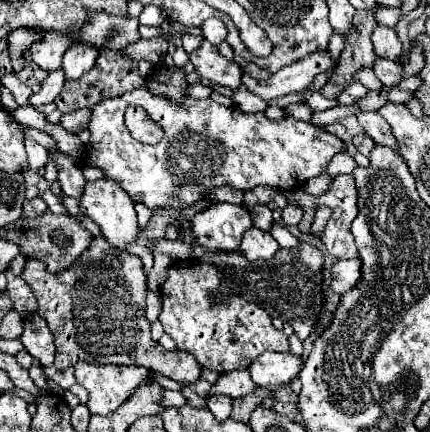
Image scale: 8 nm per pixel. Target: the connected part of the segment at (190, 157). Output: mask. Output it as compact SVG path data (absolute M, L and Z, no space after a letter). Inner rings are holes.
M135 89L127 91L119 97L101 99L97 105L91 107L91 119L89 127L91 139L85 147L83 165L99 167L105 175L105 179L115 181L121 185L129 197L135 203L143 203L149 209L183 209L189 205L195 205L197 201L205 199L209 191L215 187L229 185L233 189L253 189L257 185L277 187L277 189L295 189L309 181L311 177L321 175L333 155L347 151L345 143L337 139L335 135L313 127L305 121L297 121L293 117L285 117L281 121L269 121L264 112L243 113L239 109L225 107L211 98L193 99L187 98L183 104L173 103L168 99L155 99L147 89ZM129 105L137 105L145 109L149 119L153 119L163 129L163 139L157 145L143 145L131 137L123 123L123 113Z

